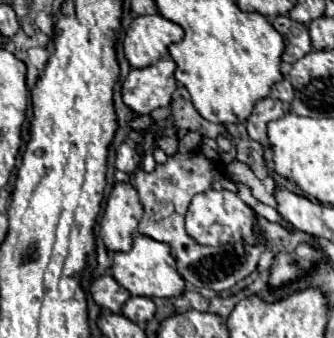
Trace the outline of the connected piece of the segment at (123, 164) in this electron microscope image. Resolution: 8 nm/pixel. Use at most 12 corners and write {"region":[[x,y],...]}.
{"region":[[128,143],[116,147],[116,169],[134,173],[140,155]]}

